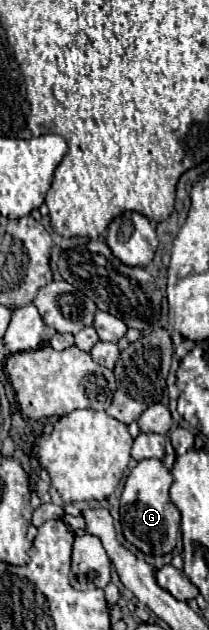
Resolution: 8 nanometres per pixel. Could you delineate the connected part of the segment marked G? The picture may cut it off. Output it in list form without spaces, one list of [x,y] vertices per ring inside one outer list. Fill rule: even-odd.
[[[160,459],[140,461],[126,477],[126,485],[124,485],[122,499],[120,499],[120,521],[122,521],[124,537],[146,555],[166,555],[176,545],[176,537],[180,531],[180,511],[170,501],[170,495],[168,495],[170,485],[172,485],[172,473],[168,471],[168,467]]]

